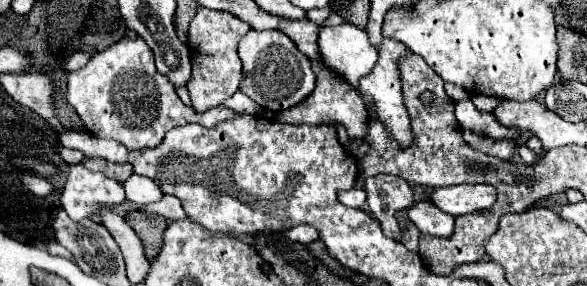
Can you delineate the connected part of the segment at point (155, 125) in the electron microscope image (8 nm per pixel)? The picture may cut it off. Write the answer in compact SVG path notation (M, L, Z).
M124 37L104 51L92 55L82 69L72 71L68 75L66 99L76 109L90 133L94 133L98 139L120 141L130 151L158 147L164 135L178 125L200 123L204 127L214 127L216 123L234 115L234 111L224 105L206 113L186 107L176 95L172 83L168 83L168 77L156 71L154 55L140 37Z

